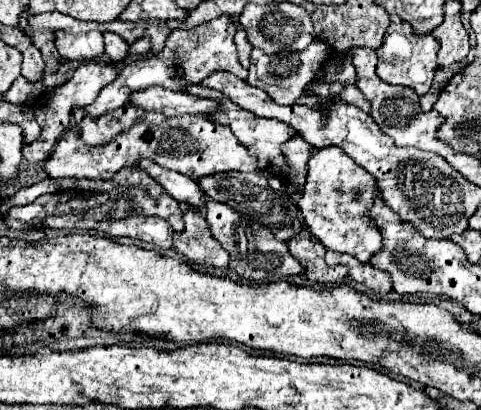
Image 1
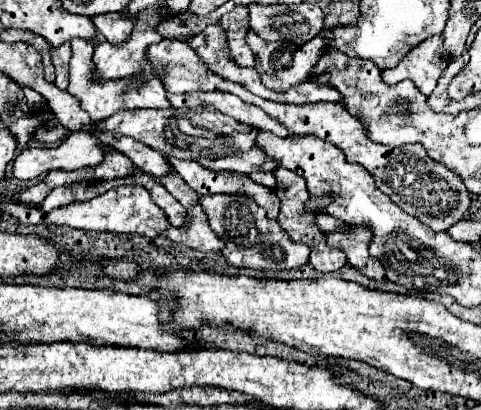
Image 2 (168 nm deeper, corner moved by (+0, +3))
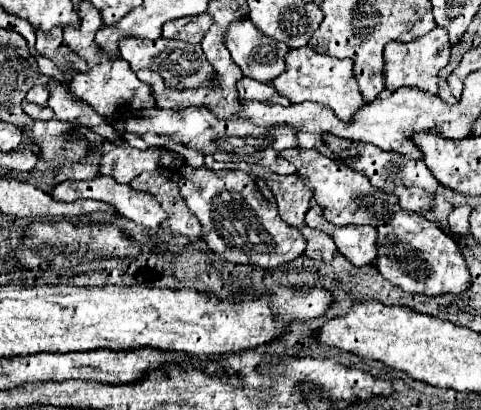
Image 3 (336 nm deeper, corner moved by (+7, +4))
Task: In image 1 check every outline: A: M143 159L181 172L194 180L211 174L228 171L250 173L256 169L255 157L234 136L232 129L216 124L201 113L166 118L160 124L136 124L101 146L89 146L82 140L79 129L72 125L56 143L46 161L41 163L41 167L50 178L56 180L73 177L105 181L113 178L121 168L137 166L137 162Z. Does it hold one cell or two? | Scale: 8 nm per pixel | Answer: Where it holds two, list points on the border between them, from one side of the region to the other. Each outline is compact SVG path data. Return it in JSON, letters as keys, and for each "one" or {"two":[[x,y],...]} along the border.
{"A":"one"}

